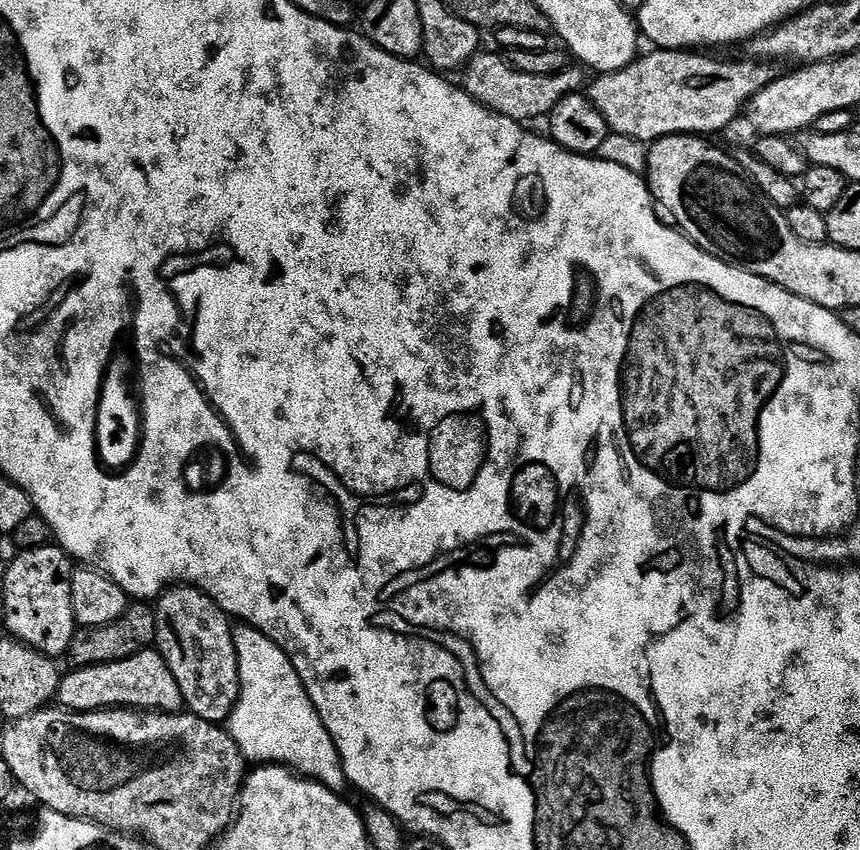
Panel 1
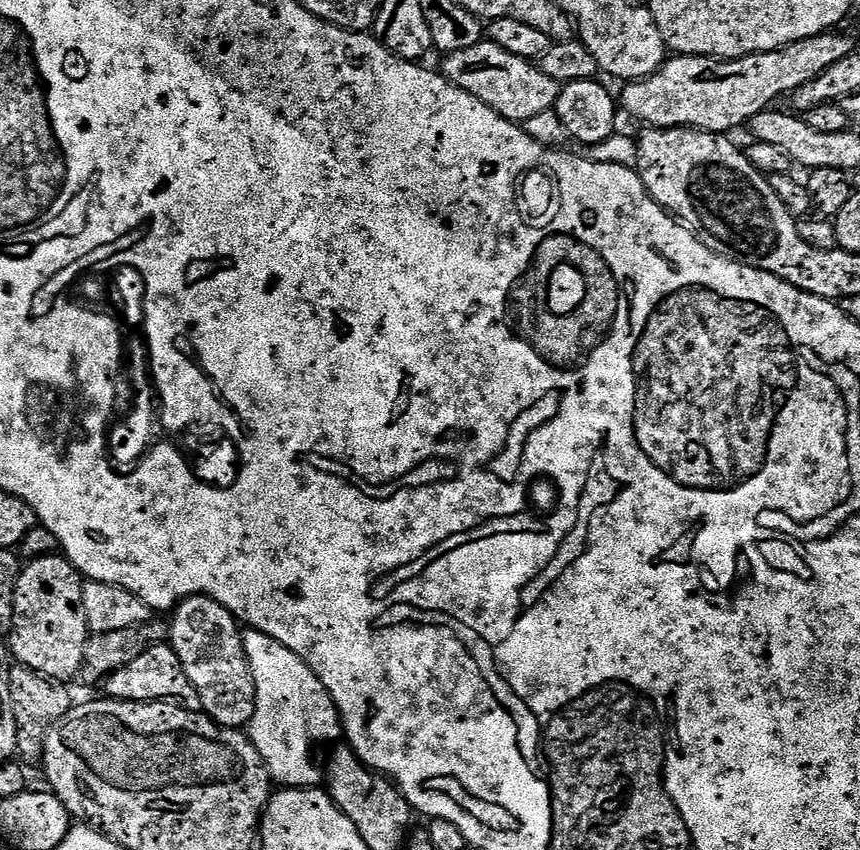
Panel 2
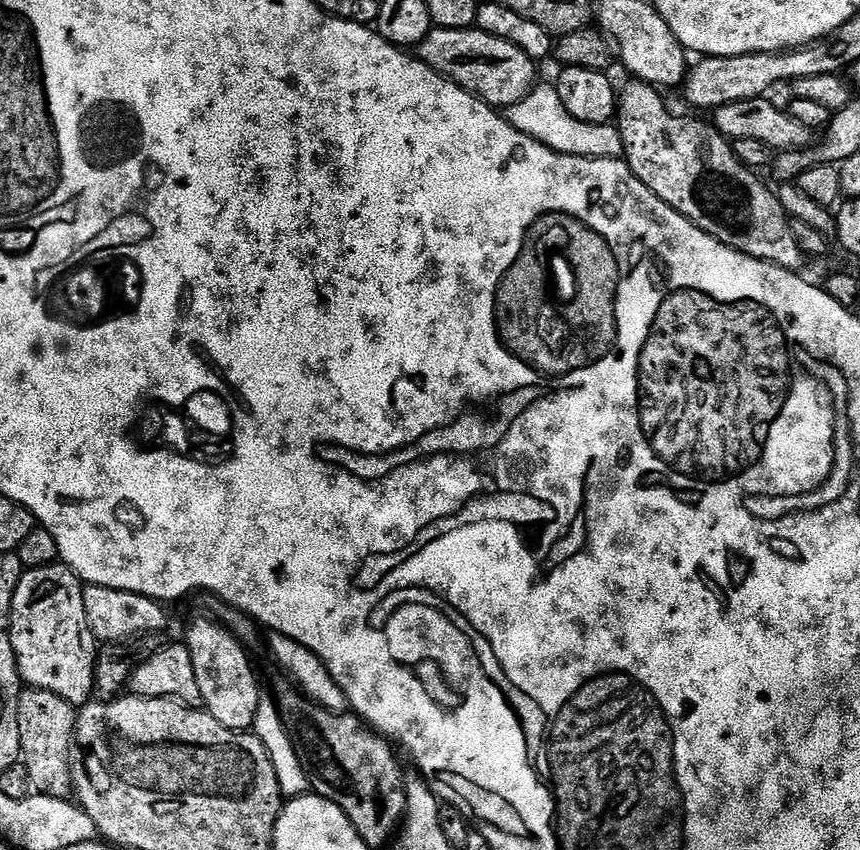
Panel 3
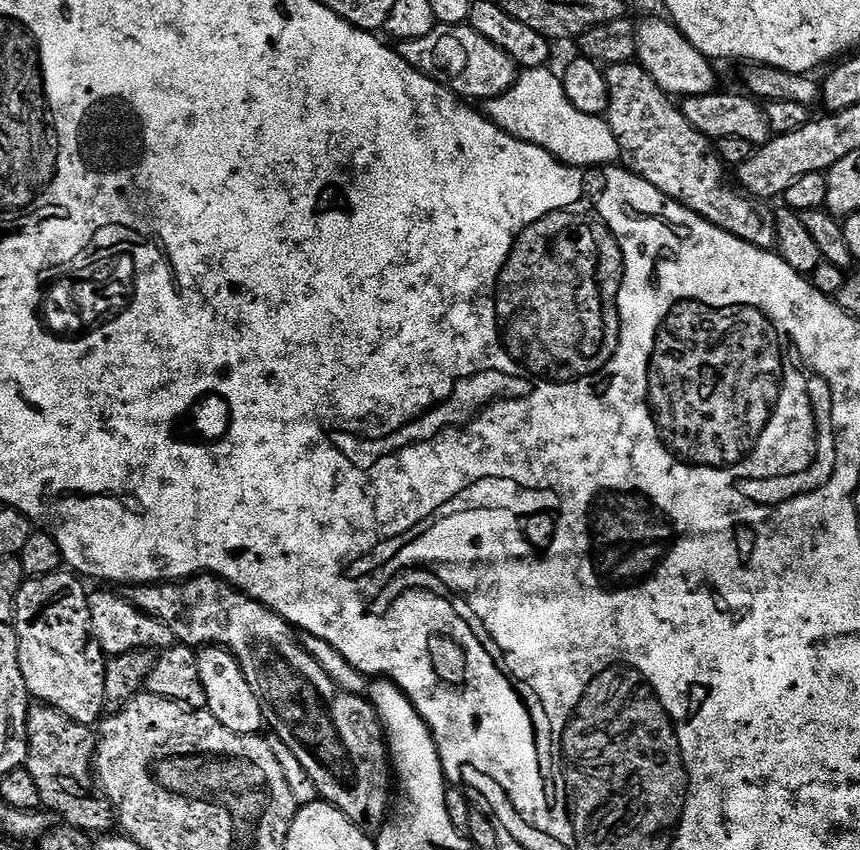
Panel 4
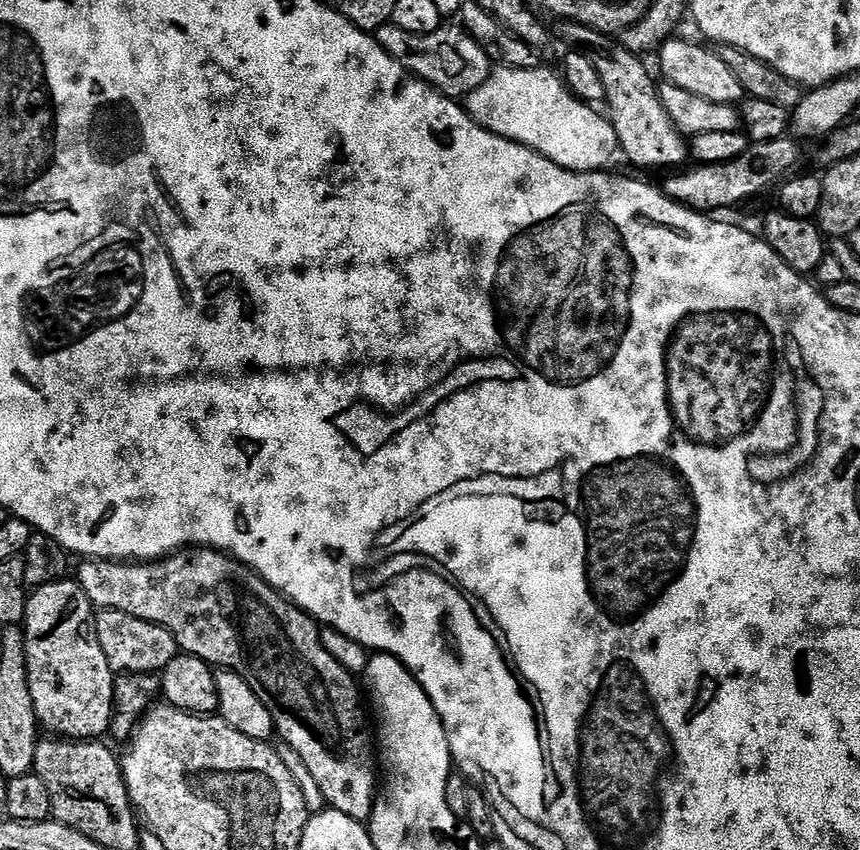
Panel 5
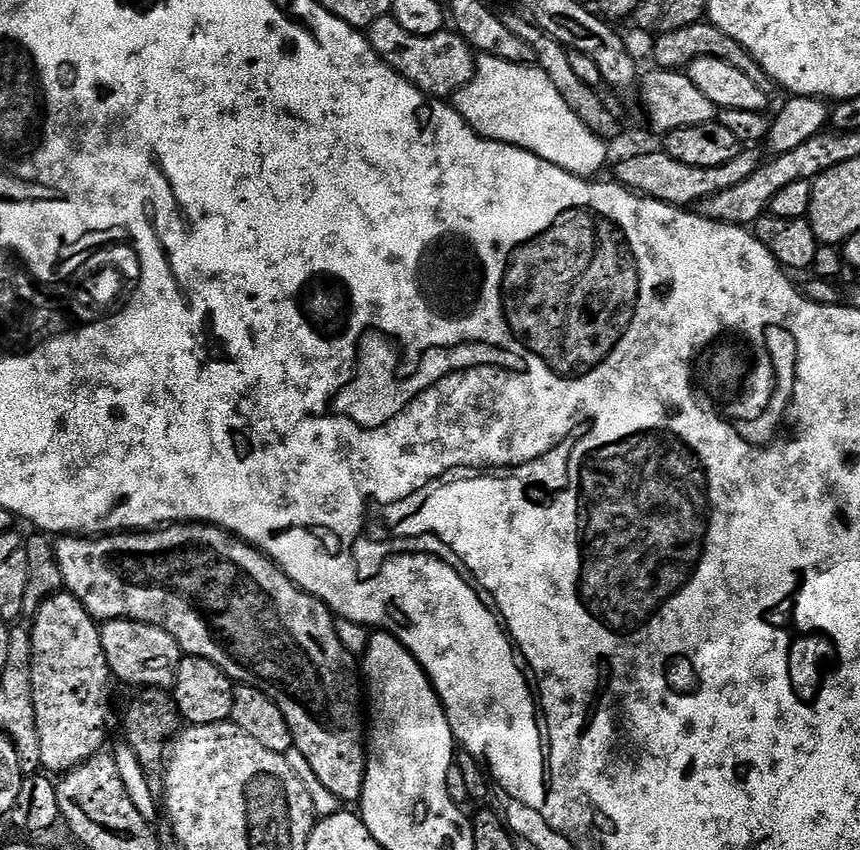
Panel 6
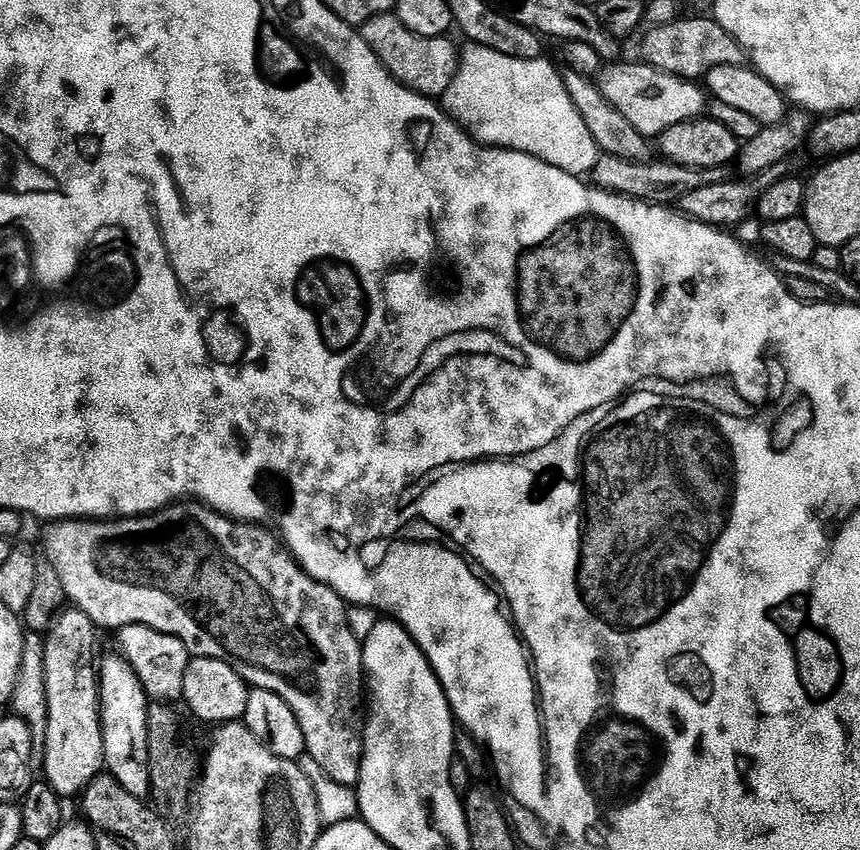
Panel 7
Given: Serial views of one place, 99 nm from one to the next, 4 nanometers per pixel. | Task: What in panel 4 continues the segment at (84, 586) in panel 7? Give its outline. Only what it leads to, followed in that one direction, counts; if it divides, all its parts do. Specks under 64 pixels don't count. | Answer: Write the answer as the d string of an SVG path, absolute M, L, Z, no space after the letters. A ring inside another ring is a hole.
M201 574L183 582L137 584L127 589L126 597L146 615L166 622L166 626L174 630L181 645L219 646L234 654L238 666L242 666L242 674L246 674L246 682L250 682L250 690L254 690L254 698L258 698L258 706L262 706L265 725L269 729L272 727L275 736L290 746L290 754L302 762L302 770L310 774L310 782L314 782L317 797L346 814L346 818L366 834L375 834L384 827L394 796L394 773L390 767L388 745L384 743L380 717L363 695L352 690L341 690L332 681L302 640L299 640L301 637L297 629L274 610L250 598L245 592L239 592L219 576Z

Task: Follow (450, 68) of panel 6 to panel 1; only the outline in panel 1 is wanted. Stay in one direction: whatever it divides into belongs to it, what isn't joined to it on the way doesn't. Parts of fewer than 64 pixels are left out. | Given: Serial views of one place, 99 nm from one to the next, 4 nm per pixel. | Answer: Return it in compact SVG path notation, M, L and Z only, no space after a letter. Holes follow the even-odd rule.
M481 50L472 57L469 64L464 65L462 87L491 112L497 112L498 115L517 122L529 122L528 120L536 120L539 116L540 119L547 117L552 108L558 106L558 102L562 102L562 98L579 93L585 87L585 73L579 67L575 67L569 66L562 72L555 72L553 76L526 74L513 68L505 57L503 60L492 52Z

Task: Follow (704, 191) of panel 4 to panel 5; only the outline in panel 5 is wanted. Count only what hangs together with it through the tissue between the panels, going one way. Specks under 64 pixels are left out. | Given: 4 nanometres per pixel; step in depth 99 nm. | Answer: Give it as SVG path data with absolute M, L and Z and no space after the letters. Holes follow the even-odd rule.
M585 28L582 35L584 40L574 44L574 48L590 58L594 70L598 70L602 78L602 86L606 86L607 115L616 131L616 142L622 156L624 152L625 158L640 168L672 170L683 165L690 156L689 145L674 126L670 114L666 114L657 81L652 81L647 66L643 64L645 61L623 48L617 39L601 32Z

